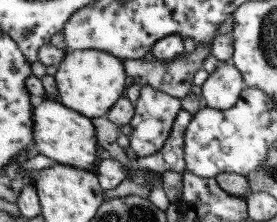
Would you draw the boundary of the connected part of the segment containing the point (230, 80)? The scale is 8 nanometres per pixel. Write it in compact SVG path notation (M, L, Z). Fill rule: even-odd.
M226 60L218 64L200 88L204 106L222 111L236 104L244 84L240 71L230 60Z

